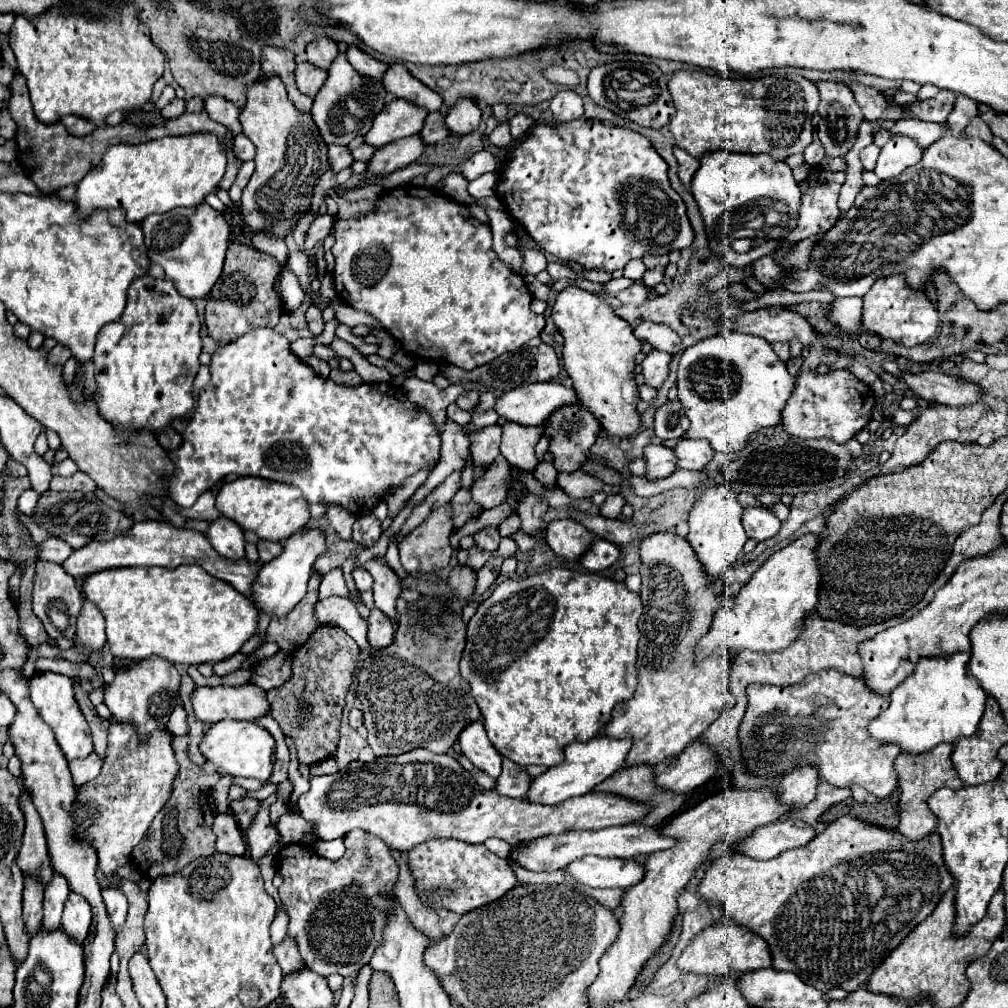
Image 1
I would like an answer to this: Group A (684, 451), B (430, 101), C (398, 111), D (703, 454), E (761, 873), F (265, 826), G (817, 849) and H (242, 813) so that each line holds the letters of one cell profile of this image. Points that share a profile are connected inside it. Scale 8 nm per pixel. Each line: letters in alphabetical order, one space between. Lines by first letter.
A D
B
C
E G
F
H

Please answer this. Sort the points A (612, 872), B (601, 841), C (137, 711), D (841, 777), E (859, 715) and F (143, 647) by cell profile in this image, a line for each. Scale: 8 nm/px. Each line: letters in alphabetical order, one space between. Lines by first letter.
A
B
C
D E
F

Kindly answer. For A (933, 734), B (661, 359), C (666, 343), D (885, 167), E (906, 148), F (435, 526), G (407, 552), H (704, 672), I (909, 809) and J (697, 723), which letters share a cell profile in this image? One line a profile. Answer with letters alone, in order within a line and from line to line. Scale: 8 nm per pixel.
A
B
C
D E
F G
H J
I

